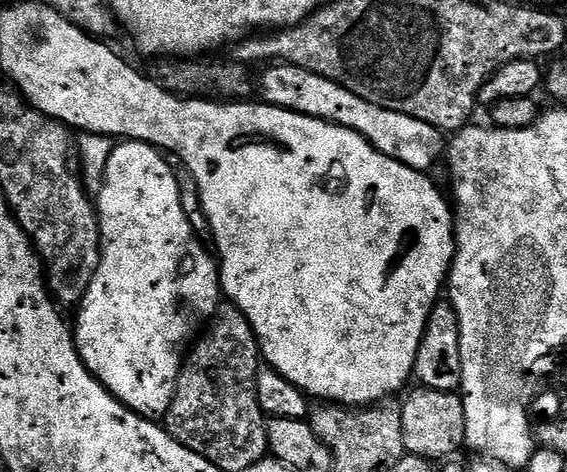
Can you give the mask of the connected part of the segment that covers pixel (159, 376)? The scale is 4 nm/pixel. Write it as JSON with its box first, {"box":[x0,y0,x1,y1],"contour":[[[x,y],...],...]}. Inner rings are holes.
{"box":[73,141,221,421],"contour":[[[123,141],[112,146],[103,181],[97,191],[101,244],[99,264],[83,302],[77,308],[79,320],[73,323],[75,348],[83,358],[83,364],[110,395],[124,403],[130,411],[152,421],[162,420],[171,408],[185,352],[204,324],[214,316],[221,302],[216,260],[195,236],[198,235],[196,228],[191,226],[181,205],[175,167],[167,164],[167,159],[164,152],[150,143]]]}

